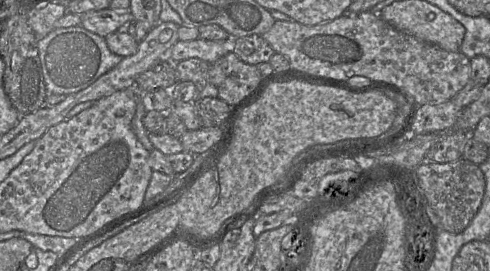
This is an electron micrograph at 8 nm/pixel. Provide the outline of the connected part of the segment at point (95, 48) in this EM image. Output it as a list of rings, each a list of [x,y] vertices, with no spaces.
[[[81,26],[54,29],[37,42],[47,94],[71,95],[93,84],[124,57],[111,52],[105,38]]]

